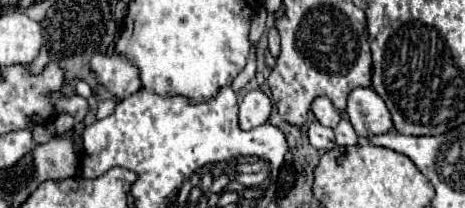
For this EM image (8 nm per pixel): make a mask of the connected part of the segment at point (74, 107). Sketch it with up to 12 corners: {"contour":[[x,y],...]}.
{"contour":[[51,92],[55,112],[69,112],[77,122],[89,114],[87,100]]}

